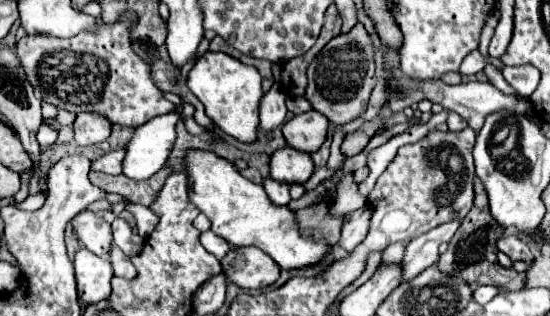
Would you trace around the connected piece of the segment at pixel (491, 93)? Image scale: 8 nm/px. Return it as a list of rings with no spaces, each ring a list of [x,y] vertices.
[[[394,74],[394,80],[386,86],[386,106],[392,112],[402,112],[404,108],[410,108],[412,104],[418,104],[420,100],[430,100],[432,104],[442,104],[442,108],[446,110],[454,110],[458,112],[472,130],[480,130],[484,124],[484,118],[490,112],[496,112],[500,108],[514,108],[518,112],[526,112],[526,108],[530,106],[530,102],[526,98],[518,100],[514,96],[506,96],[502,94],[498,88],[494,88],[490,82],[464,82],[458,86],[450,86],[446,82],[438,80],[412,80],[410,76],[404,74]]]

